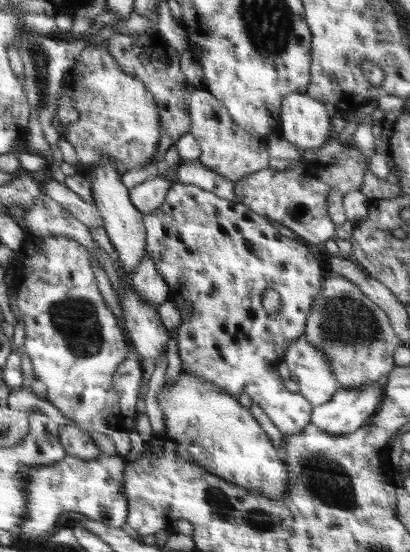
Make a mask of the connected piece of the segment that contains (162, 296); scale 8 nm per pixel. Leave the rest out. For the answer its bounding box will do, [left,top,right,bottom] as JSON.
[131,245,168,307]

